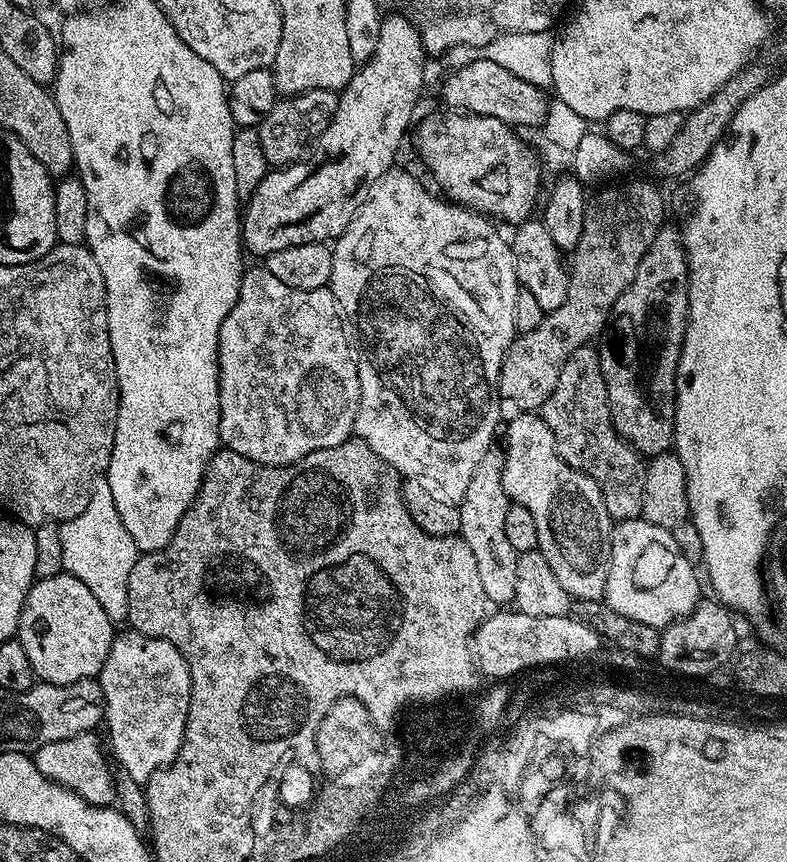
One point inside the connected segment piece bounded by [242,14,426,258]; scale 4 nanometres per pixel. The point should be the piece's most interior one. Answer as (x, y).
(312, 201)

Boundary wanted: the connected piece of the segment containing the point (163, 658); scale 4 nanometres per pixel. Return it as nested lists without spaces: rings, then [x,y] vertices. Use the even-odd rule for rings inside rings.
[[[124,630],[117,635],[110,646],[110,654],[102,666],[98,677],[100,694],[104,706],[103,723],[108,724],[108,740],[112,743],[111,755],[116,755],[115,763],[126,769],[132,778],[147,782],[155,772],[167,766],[178,754],[188,721],[192,683],[190,670],[178,654],[178,650],[168,640],[160,636],[147,636],[141,632]]]

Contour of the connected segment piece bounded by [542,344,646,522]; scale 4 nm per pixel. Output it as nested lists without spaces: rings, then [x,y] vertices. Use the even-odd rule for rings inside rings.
[[[592,344],[582,346],[570,354],[566,366],[558,374],[558,386],[554,386],[554,394],[546,398],[542,409],[546,426],[554,434],[554,442],[558,446],[558,454],[566,460],[571,468],[579,468],[598,486],[602,494],[602,502],[606,502],[606,510],[613,521],[641,519],[642,494],[646,490],[646,460],[616,433],[610,414],[610,402],[606,394],[606,382],[602,374],[599,351]]]

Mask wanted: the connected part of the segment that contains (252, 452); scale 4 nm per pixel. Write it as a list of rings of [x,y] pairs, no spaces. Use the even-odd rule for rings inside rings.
[[[263,266],[249,267],[245,271],[240,289],[238,302],[226,314],[226,322],[222,322],[222,330],[218,338],[218,362],[220,363],[220,442],[223,447],[234,450],[254,463],[270,468],[280,468],[284,464],[293,464],[306,454],[314,454],[314,450],[326,450],[330,446],[338,446],[346,442],[356,427],[356,415],[360,405],[360,383],[356,369],[356,356],[354,344],[348,341],[344,333],[346,321],[340,310],[340,303],[328,288],[315,288],[314,290],[298,290],[294,286],[286,286],[286,282],[274,278]]]

